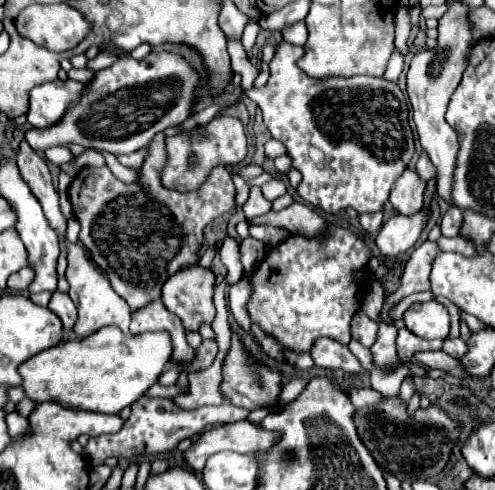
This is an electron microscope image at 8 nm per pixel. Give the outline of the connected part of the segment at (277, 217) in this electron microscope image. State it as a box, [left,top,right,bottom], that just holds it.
[252,202,326,238]

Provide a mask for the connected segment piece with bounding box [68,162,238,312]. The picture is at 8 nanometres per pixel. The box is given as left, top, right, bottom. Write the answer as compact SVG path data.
M144 162L144 166L140 168L138 184L140 190L136 190L136 182L124 184L116 180L114 174L110 174L108 166L102 166L102 168L82 168L68 188L68 198L72 202L74 216L82 226L80 242L88 248L98 268L110 276L108 280L114 292L128 302L132 312L148 306L150 302L160 300L160 290L168 280L168 276L176 274L176 270L182 270L198 262L198 250L204 242L204 226L210 224L218 214L228 214L238 208L234 202L232 178L224 166L216 166L216 170L212 170L212 174L208 174L208 178L204 180L204 186L182 194L164 188L158 180L158 168L146 170Z

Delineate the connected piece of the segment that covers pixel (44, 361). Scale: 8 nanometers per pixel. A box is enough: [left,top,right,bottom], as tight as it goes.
[18,326,172,414]

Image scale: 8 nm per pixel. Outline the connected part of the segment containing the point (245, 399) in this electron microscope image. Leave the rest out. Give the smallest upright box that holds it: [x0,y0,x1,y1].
[220,334,280,410]

